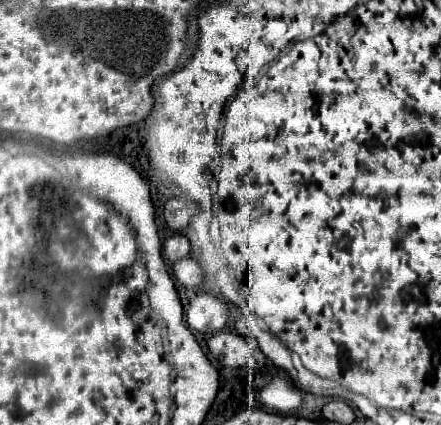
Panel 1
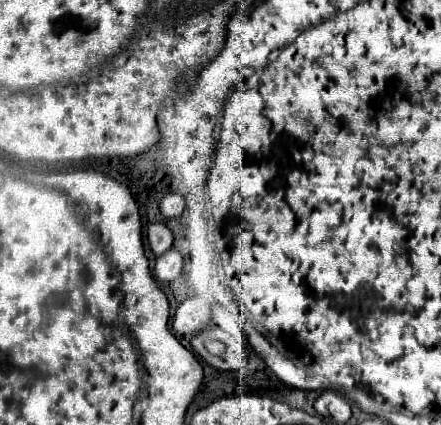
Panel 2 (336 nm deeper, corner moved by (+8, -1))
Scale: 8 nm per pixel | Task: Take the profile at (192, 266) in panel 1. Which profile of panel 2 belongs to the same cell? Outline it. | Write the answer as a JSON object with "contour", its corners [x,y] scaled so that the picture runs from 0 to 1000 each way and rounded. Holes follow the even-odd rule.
{"contour":[[[379,588],[379,598],[361,602],[351,616],[351,654],[361,664],[392,664],[397,654],[406,654],[415,640],[415,602],[401,588]]]}

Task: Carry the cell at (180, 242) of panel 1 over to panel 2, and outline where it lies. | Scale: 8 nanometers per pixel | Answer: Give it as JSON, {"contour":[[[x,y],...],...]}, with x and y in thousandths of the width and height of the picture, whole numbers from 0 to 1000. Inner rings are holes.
{"contour":[[[342,527],[333,541],[333,565],[351,602],[365,602],[392,579],[392,551],[374,527]]]}

